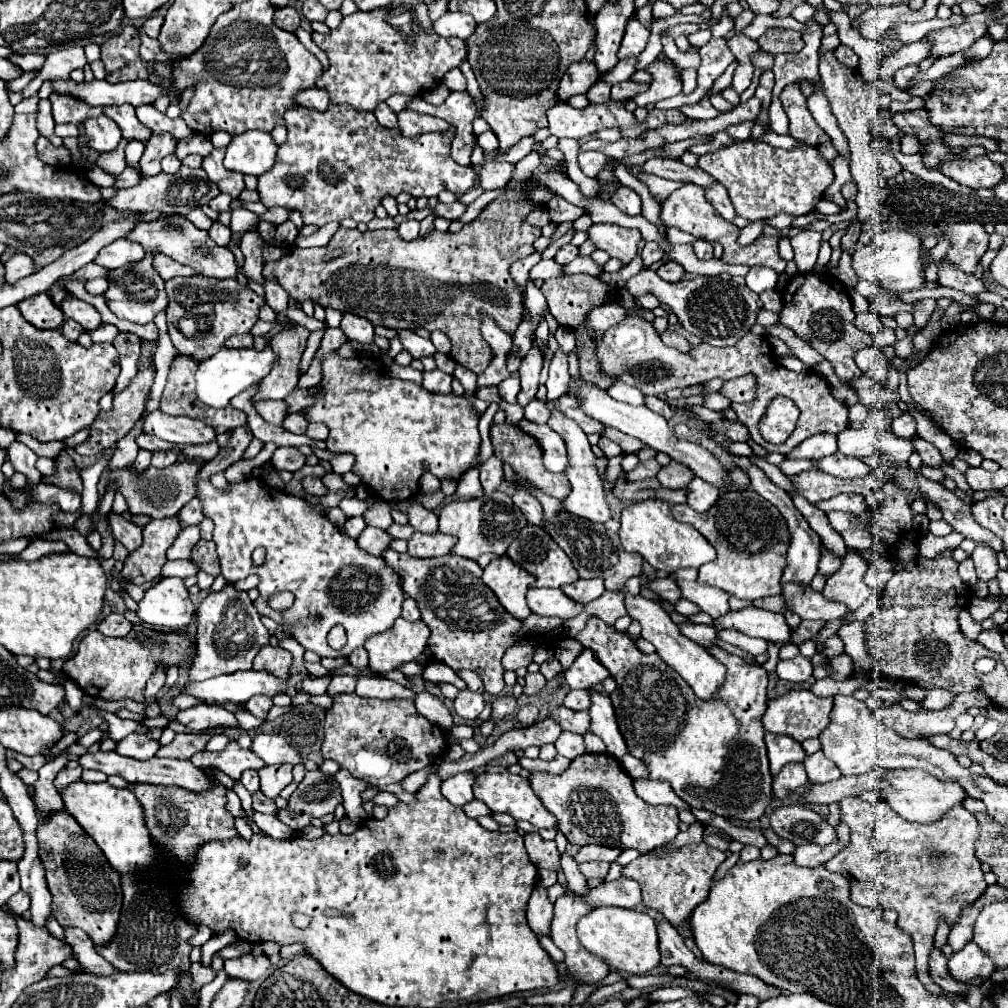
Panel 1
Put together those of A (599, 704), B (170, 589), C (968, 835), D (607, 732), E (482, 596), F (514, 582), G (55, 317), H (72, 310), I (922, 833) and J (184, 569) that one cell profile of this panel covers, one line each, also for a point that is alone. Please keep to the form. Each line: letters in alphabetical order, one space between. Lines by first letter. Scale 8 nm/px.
A D
B
C I
E
F
G
H
J

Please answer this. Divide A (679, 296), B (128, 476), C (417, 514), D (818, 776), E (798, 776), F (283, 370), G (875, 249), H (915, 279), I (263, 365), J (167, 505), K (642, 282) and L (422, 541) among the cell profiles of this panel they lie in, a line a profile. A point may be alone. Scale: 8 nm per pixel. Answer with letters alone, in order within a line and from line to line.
A K
B J
C
D
E
F
G H
I
L

